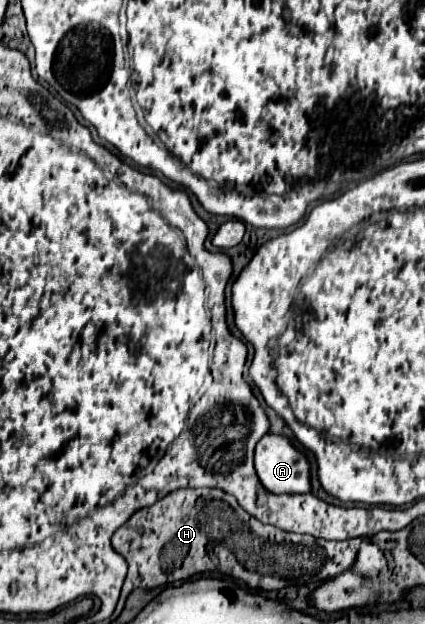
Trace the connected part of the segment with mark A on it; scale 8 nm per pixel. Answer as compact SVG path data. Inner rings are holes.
M266 433L256 445L254 465L256 465L256 473L262 481L262 485L266 485L272 493L276 493L276 495L310 493L310 465L308 465L308 459L286 437Z

